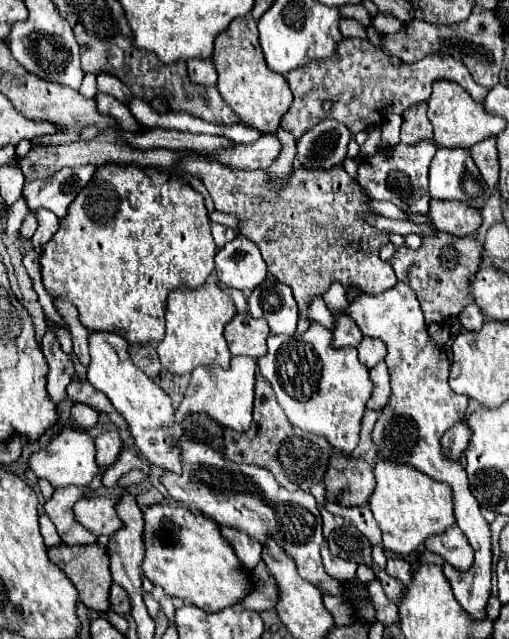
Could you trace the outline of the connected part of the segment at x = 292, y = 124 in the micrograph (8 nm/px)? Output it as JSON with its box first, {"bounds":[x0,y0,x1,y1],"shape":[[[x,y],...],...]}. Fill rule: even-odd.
{"bounds":[280,37,488,139],"shape":[[[358,37],[340,41],[336,57],[328,57],[328,61],[312,61],[312,65],[304,65],[304,69],[294,69],[292,73],[288,73],[286,79],[294,93],[294,103],[282,117],[280,127],[290,131],[296,139],[306,129],[320,123],[322,115],[344,123],[352,135],[378,125],[384,117],[384,111],[404,115],[404,111],[428,101],[430,87],[436,79],[450,79],[460,83],[476,101],[484,101],[488,93],[488,89],[480,87],[472,79],[466,65],[462,61],[456,61],[454,57],[430,53],[416,63],[400,63],[400,67],[394,67],[388,53]],[[328,99],[336,101],[336,105],[332,105],[330,111],[322,113],[322,103]]]}

